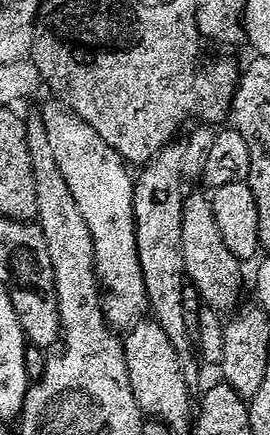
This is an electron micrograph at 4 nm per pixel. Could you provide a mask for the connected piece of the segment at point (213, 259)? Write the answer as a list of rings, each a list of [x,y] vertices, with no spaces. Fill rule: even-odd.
[[[204,190],[193,191],[184,196],[181,205],[181,256],[185,275],[197,290],[200,302],[218,313],[229,313],[238,306],[241,295],[242,264],[223,245],[219,237],[219,225],[215,225],[213,200]],[[205,193],[205,195],[204,195]]]

